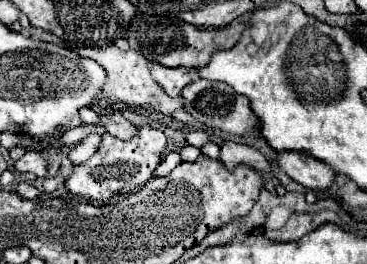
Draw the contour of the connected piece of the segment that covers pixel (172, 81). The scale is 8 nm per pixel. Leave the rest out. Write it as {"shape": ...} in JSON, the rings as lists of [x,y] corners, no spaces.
{"shape":[[[155,63],[153,69],[151,69],[151,75],[153,75],[153,81],[159,83],[169,97],[179,97],[181,89],[191,83],[189,69],[185,69],[185,67],[169,69],[169,67],[163,67],[163,65]]]}

